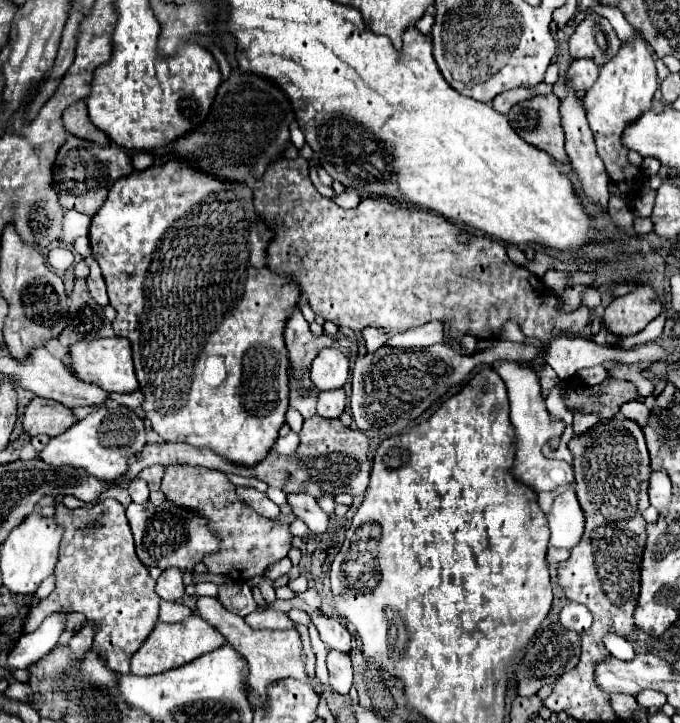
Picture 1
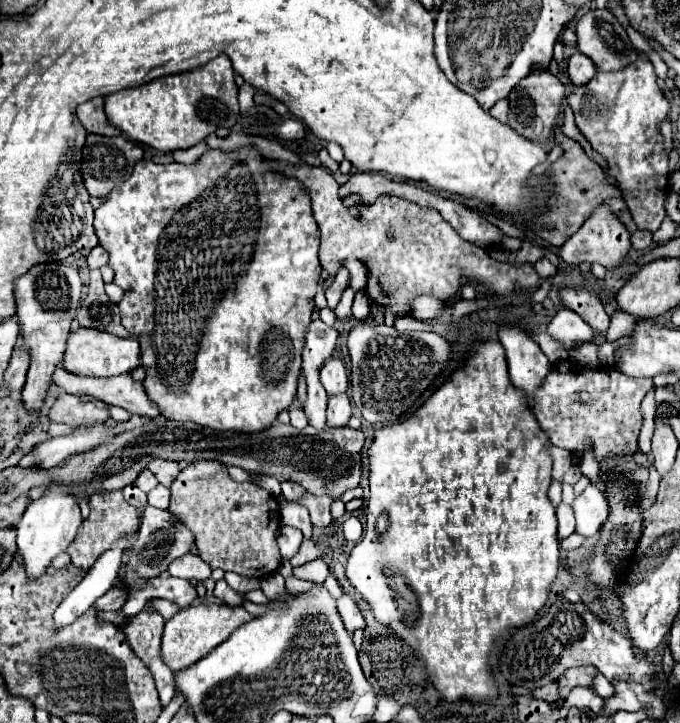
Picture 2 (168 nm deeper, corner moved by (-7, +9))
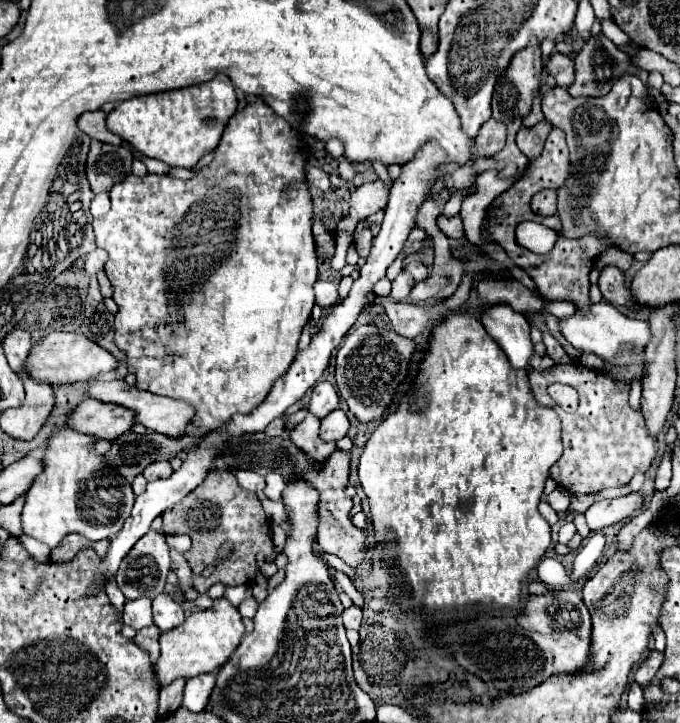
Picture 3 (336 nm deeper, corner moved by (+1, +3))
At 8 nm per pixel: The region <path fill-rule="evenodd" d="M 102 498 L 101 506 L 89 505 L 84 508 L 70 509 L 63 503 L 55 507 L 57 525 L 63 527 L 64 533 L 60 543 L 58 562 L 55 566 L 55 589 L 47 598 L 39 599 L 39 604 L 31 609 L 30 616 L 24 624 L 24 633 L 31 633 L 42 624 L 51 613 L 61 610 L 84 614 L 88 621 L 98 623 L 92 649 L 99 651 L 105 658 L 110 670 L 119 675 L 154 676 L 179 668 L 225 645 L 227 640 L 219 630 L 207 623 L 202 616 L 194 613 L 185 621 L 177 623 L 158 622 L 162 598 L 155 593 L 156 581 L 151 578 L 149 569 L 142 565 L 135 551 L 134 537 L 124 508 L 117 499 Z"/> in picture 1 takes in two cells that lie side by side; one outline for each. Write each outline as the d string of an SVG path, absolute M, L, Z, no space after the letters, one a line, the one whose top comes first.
M106 497L106 499L107 500L105 500L105 498L102 498L103 504L101 504L101 506L94 506L92 504L89 506L85 506L84 508L81 507L74 510L69 510L69 508L65 507L63 503L59 503L55 507L55 520L57 522L57 525L63 527L64 530L60 543L59 558L54 570L54 574L56 577L55 589L53 589L53 592L51 592L51 594L49 594L47 598L39 599L39 604L31 609L30 616L27 617L27 621L24 624L24 633L31 633L37 630L40 624L42 624L43 620L45 620L47 616L50 616L51 613L59 612L61 610L65 610L68 612L71 611L75 613L80 612L81 614L85 615L88 621L98 623L98 631L97 634L95 634L92 649L95 649L95 651L99 651L100 654L103 655L103 657L105 658L105 663L107 663L107 666L110 670L118 672L119 675L128 675L131 674L131 657L133 657L133 654L136 654L136 652L140 650L141 646L145 643L145 640L147 640L147 637L149 637L149 634L151 634L153 629L155 629L155 626L158 624L158 614L162 598L159 598L158 594L155 593L156 581L151 578L149 569L147 569L146 566L142 565L142 562L140 562L139 558L137 557L133 533L131 531L130 524L126 515L126 508L124 508L117 501L117 499L114 499L112 497Z
M196 613L188 616L182 622L158 622L140 650L131 657L131 673L137 676L154 676L159 673L168 672L172 668L179 668L179 666L192 662L192 660L203 656L206 652L217 650L217 648L225 645L225 643L227 643L225 636Z

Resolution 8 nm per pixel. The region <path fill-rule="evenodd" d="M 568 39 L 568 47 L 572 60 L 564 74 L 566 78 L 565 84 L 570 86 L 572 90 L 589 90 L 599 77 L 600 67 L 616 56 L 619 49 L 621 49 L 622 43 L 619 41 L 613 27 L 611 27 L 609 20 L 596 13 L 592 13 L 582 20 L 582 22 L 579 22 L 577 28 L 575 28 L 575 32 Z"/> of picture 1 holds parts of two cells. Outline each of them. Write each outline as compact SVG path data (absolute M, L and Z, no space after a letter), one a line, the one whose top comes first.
M596 13L579 22L568 39L572 59L592 59L600 67L614 58L622 45L609 20Z
M572 59L568 66L564 74L565 84L572 90L589 90L599 77L600 66L597 66L592 59Z

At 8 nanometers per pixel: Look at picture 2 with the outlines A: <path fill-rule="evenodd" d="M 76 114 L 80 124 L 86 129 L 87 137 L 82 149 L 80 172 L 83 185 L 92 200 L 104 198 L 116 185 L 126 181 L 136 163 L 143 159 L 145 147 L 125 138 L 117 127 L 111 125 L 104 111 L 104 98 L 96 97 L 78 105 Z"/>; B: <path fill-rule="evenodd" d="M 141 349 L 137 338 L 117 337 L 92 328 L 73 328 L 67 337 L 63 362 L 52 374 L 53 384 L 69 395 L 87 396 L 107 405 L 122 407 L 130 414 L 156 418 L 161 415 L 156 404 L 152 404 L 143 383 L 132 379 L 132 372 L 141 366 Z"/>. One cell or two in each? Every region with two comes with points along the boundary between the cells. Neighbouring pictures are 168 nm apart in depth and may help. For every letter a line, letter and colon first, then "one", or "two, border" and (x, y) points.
A: two, border (87, 134), (104, 135), (121, 135)
B: two, border (62, 363), (67, 370), (75, 374), (97, 377), (125, 373), (131, 374)

